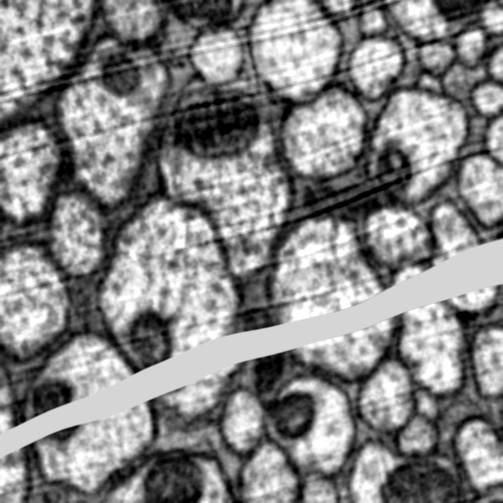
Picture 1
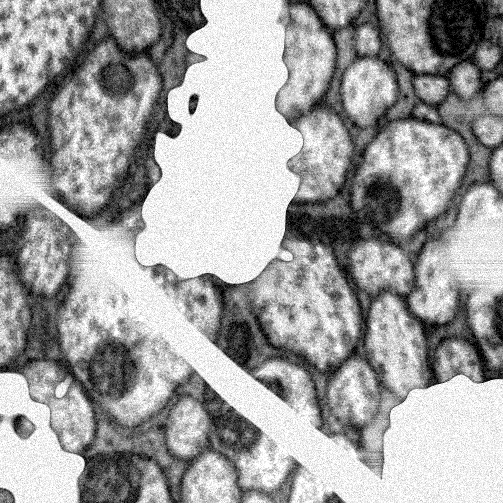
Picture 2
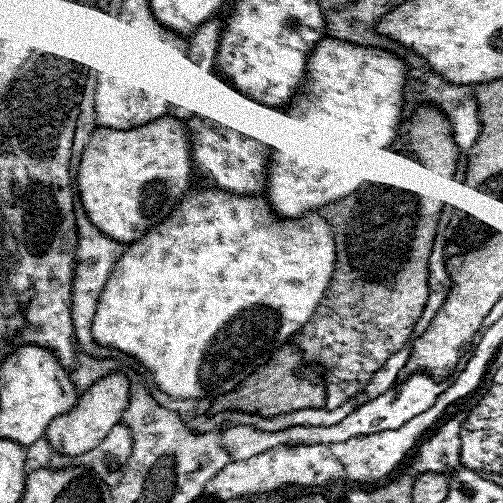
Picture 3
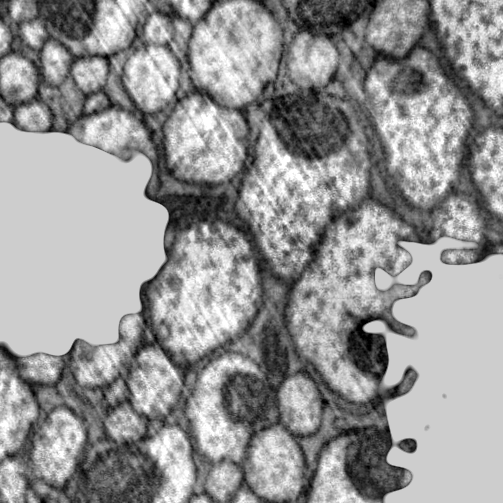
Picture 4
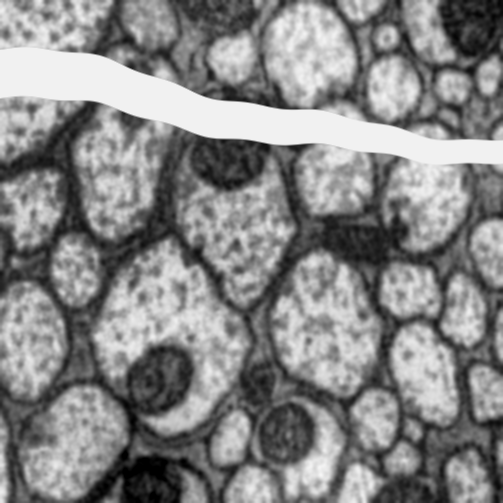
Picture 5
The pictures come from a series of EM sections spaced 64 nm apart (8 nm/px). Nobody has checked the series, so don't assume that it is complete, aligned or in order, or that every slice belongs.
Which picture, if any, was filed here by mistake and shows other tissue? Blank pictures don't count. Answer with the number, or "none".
3

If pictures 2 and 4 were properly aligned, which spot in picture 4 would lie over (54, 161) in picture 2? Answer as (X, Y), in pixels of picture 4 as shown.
(460, 156)

